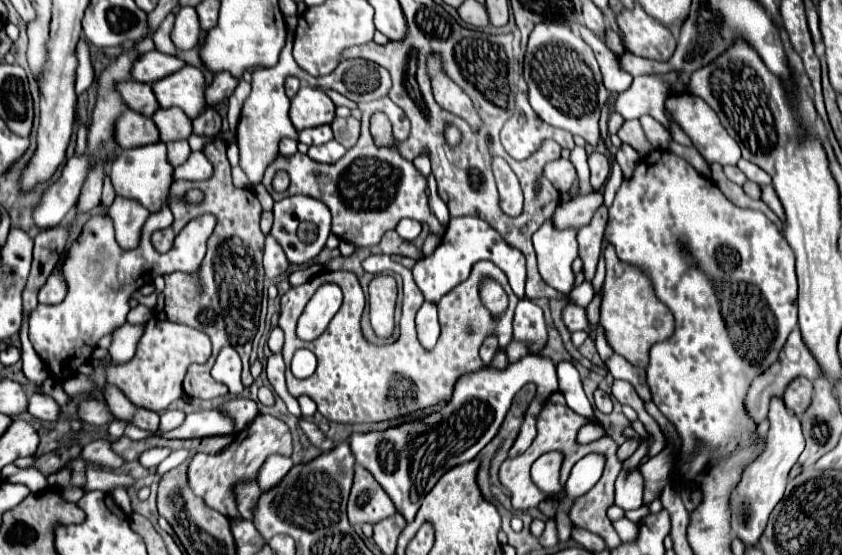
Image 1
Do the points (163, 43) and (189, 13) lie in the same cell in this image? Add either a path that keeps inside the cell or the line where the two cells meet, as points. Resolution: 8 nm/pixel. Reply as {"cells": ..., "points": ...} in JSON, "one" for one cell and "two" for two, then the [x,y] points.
{"cells":"two","points":[[174,13],[175,22],[172,28],[171,36],[173,40],[173,45],[175,45],[175,47],[179,51]]}

